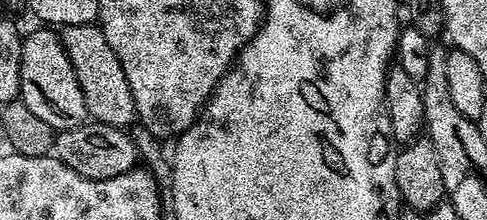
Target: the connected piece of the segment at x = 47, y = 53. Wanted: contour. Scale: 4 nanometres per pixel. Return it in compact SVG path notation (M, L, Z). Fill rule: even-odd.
M39 28L31 35L23 38L23 47L21 48L21 88L19 89L19 98L28 106L29 111L33 112L38 119L52 126L53 130L68 130L74 126L82 126L88 121L89 115L85 96L81 92L81 84L77 84L77 72L73 72L73 64L67 55L67 49L63 46L62 37L54 29Z

